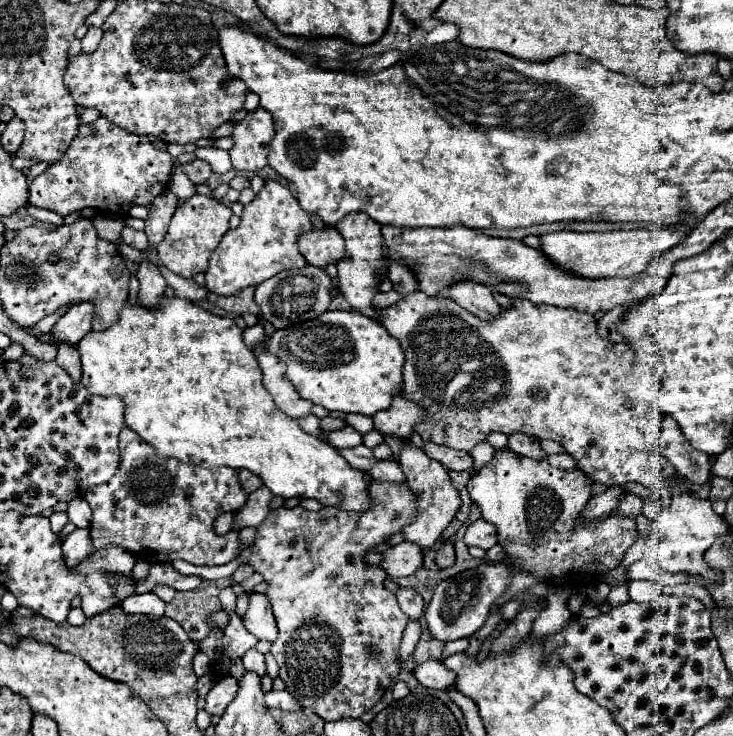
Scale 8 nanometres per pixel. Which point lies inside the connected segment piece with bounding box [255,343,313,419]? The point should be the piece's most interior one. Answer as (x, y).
(274, 378)

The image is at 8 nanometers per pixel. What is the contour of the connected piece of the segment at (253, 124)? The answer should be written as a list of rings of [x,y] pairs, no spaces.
[[[257,107],[255,111],[247,113],[247,117],[237,123],[231,135],[235,139],[235,145],[229,151],[233,169],[257,171],[265,167],[273,133],[273,119],[265,109]]]

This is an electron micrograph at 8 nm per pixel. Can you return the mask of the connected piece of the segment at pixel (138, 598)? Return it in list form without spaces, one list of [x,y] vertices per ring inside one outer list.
[[[141,593],[125,599],[121,603],[125,613],[141,613],[141,615],[163,615],[165,601],[159,599],[155,593]]]

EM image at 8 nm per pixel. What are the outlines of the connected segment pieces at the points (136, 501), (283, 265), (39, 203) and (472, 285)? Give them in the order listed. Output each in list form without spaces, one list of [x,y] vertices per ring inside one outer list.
[[[123,427],[119,435],[119,451],[121,463],[117,473],[101,485],[95,485],[83,493],[85,501],[93,509],[91,521],[91,537],[97,549],[121,547],[133,553],[137,559],[147,563],[171,563],[175,559],[183,559],[193,565],[225,565],[237,557],[239,551],[239,533],[229,531],[225,535],[215,533],[215,519],[227,511],[239,511],[247,503],[247,493],[241,489],[237,481],[237,469],[231,467],[215,467],[203,469],[183,461],[175,461],[175,457],[167,457],[153,449],[149,443],[141,441],[141,437]]]
[[[267,181],[265,187],[255,195],[255,199],[249,205],[245,205],[243,215],[241,215],[241,225],[237,229],[227,231],[225,237],[221,239],[221,243],[217,245],[217,249],[213,251],[213,255],[209,259],[209,269],[205,271],[207,289],[217,295],[235,295],[237,291],[241,291],[249,285],[259,285],[259,283],[267,281],[269,277],[277,275],[283,269],[301,269],[307,262],[298,250],[297,241],[301,233],[311,229],[313,229],[313,225],[310,214],[301,209],[301,205],[295,199],[295,195],[291,193],[291,189],[287,189],[285,185],[281,185],[277,181]]]
[[[99,117],[93,123],[83,123],[63,159],[49,165],[31,181],[29,203],[61,217],[85,207],[125,217],[133,205],[149,207],[167,189],[173,167],[175,159],[169,151],[155,149],[147,137],[133,135],[109,119]]]
[[[459,281],[441,291],[441,295],[453,299],[455,303],[459,303],[461,307],[475,313],[481,319],[491,319],[499,313],[499,305],[495,303],[491,289],[475,281]]]

